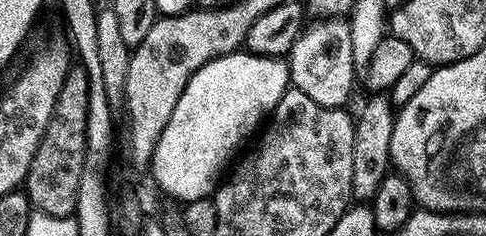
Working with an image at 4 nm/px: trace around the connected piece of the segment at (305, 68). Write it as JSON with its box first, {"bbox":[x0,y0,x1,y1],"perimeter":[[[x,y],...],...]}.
{"bbox":[287,18,357,107],"perimeter":[[[341,18],[310,23],[291,46],[287,60],[290,83],[322,107],[344,107],[353,90],[357,67],[352,54],[350,25]]]}

